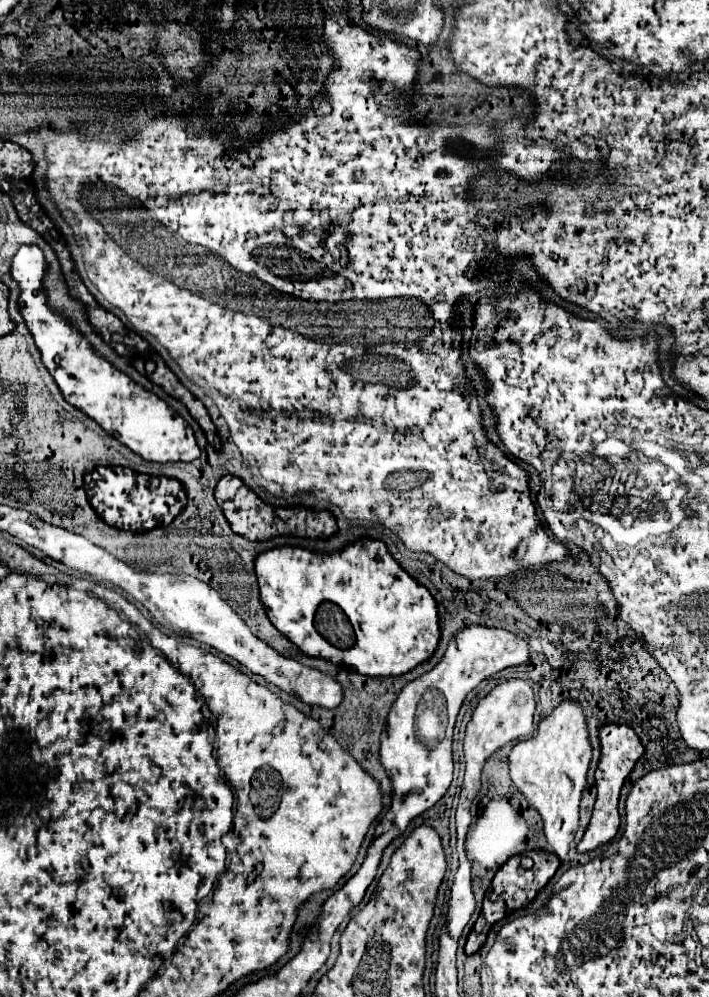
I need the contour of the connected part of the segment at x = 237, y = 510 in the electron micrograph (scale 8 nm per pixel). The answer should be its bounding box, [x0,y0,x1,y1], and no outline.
[215,476,337,542]

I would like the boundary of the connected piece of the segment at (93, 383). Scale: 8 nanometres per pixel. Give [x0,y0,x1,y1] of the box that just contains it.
[11,246,201,462]

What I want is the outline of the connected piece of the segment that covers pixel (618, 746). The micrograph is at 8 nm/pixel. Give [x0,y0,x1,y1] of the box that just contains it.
[577,724,643,852]

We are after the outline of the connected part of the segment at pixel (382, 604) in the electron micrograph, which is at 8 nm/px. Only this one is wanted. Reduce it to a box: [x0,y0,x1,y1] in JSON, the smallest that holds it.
[255,540,441,676]

